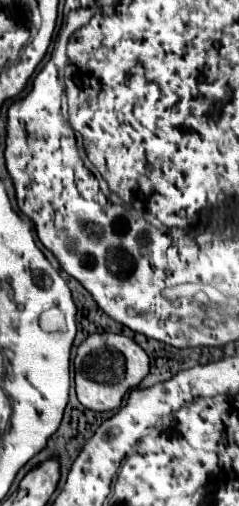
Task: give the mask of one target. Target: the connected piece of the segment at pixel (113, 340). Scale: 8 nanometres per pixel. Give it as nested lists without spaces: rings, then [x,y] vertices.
[[[92,333],[88,335],[74,359],[74,381],[78,401],[90,411],[112,411],[122,405],[124,395],[138,387],[138,383],[148,375],[150,359],[144,349],[126,335],[116,333]]]

